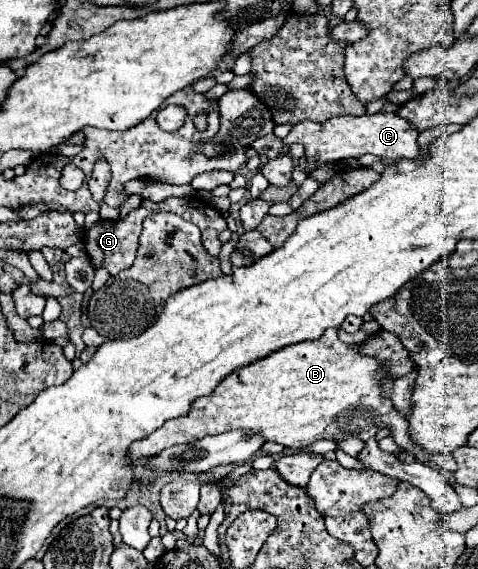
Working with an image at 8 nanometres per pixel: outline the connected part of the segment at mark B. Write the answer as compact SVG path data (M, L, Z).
M328 328L321 339L285 347L285 351L269 355L269 359L261 359L261 363L253 363L253 367L229 375L229 379L219 383L213 395L201 397L193 403L193 413L173 419L149 437L133 443L129 459L137 461L139 457L151 457L167 447L193 443L205 435L219 435L231 429L247 429L253 433L263 431L267 441L299 449L309 447L319 439L341 441L347 435L367 441L379 429L389 427L401 449L421 461L433 459L433 463L446 465L454 473L457 465L453 455L427 455L415 447L407 433L409 425L405 417L393 407L391 399L383 397L383 381L385 371L379 359L359 353L355 345L347 345L339 339L337 329Z

